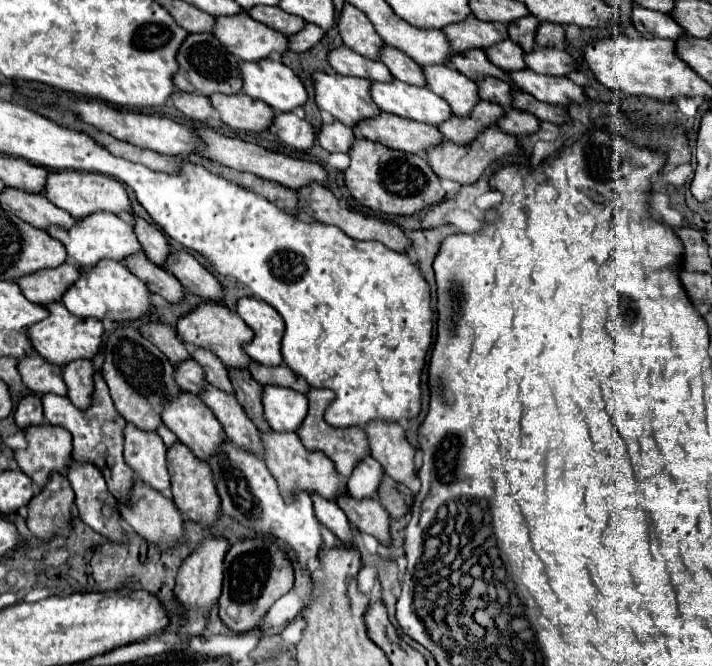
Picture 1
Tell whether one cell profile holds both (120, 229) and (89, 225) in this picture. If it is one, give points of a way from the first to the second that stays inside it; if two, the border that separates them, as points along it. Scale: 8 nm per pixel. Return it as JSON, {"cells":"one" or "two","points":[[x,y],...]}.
{"cells":"one","points":[[105,224]]}

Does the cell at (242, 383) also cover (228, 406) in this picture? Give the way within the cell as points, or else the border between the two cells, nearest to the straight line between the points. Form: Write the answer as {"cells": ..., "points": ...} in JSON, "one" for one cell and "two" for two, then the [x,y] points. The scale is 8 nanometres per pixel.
{"cells":"two","points":[[233,395],[238,399],[242,408],[244,408],[250,420],[254,422],[260,432]]}

